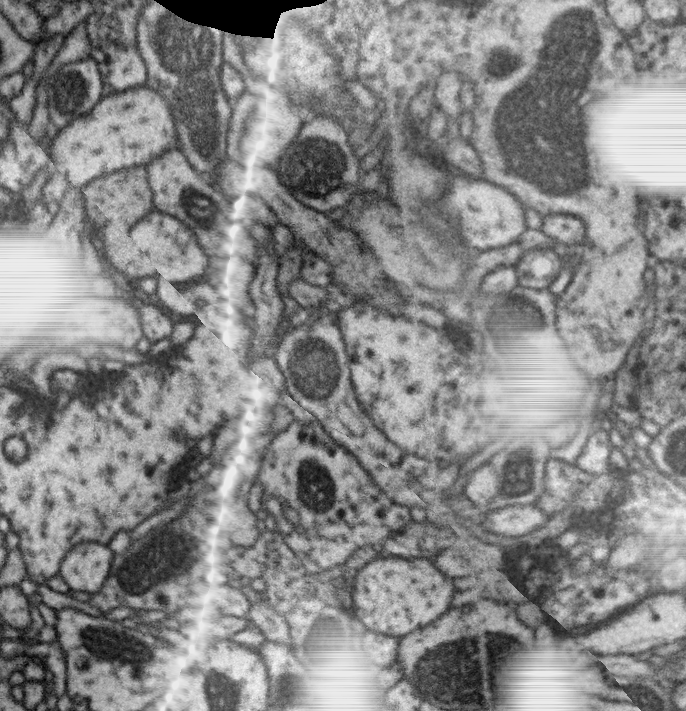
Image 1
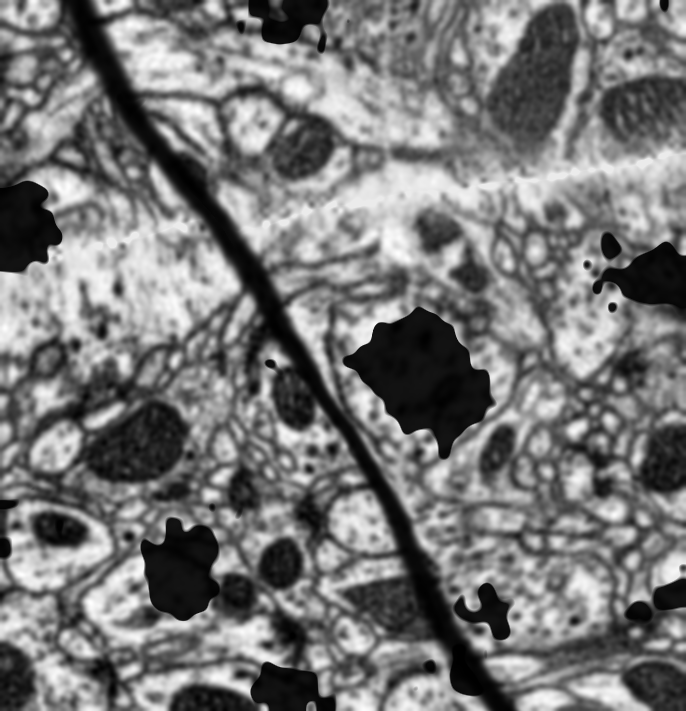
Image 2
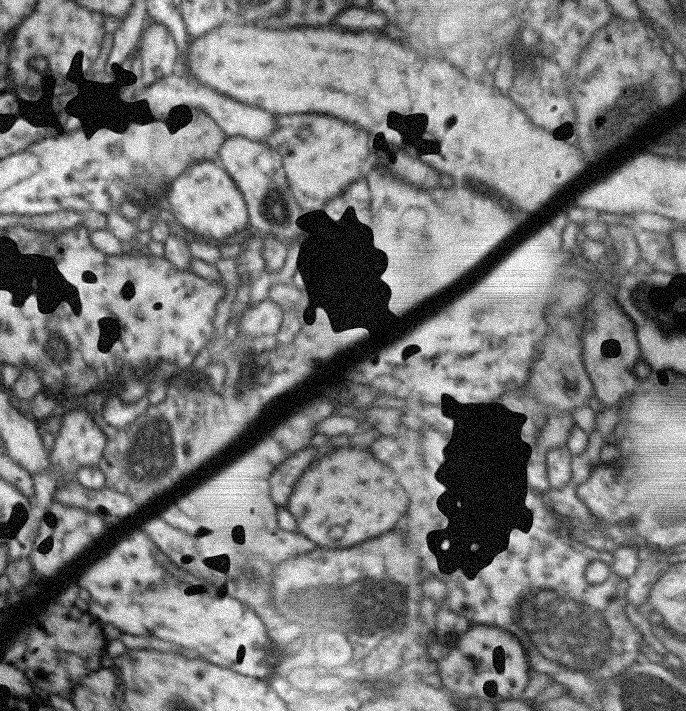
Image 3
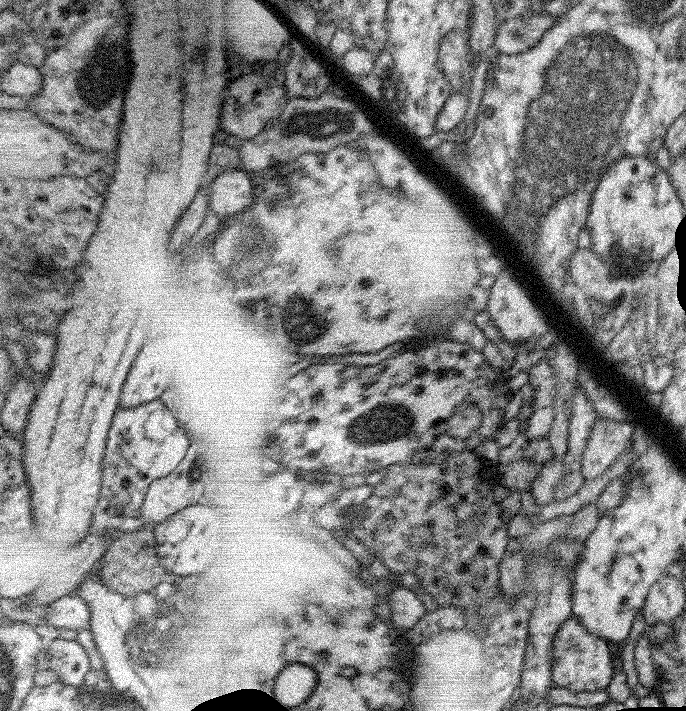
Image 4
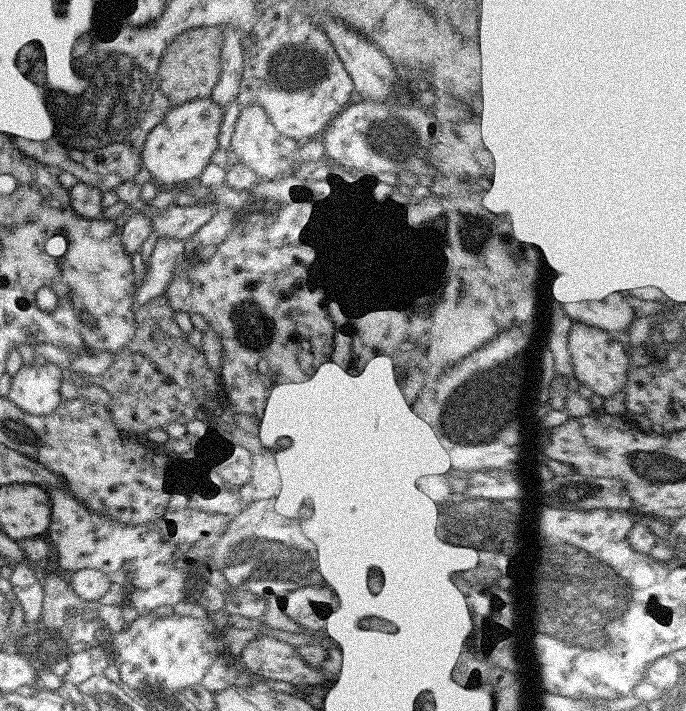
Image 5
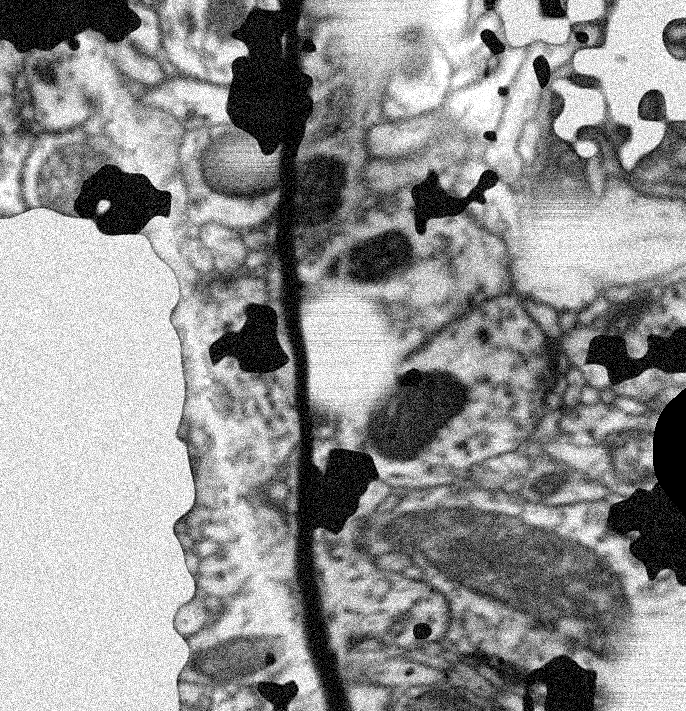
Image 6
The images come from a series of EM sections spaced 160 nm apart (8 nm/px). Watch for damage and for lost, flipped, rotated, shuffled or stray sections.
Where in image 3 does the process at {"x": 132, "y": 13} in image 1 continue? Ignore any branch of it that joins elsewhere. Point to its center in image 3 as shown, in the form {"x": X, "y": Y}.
{"x": 202, "y": 8}

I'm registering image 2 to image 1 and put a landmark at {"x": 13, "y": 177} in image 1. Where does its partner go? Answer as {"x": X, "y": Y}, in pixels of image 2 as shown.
{"x": 18, "y": 14}

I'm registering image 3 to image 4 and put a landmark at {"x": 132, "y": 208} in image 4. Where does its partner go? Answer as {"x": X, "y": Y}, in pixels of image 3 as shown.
{"x": 550, "y": 164}

